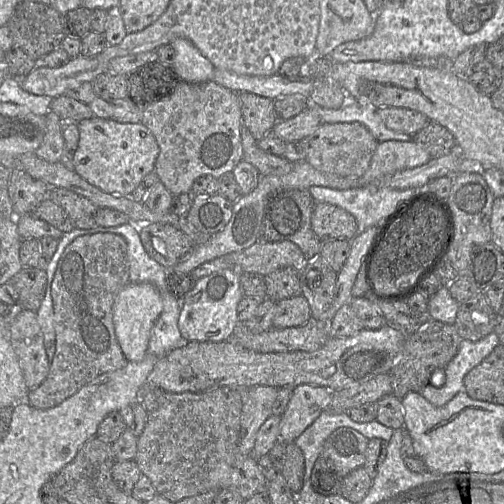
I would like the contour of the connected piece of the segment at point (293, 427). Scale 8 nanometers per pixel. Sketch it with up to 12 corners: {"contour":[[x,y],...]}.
{"contour":[[293,388],[279,440],[294,442],[328,409],[332,391]]}

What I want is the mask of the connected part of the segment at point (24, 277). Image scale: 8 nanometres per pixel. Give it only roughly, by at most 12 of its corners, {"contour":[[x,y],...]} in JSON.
{"contour":[[22,267],[11,278],[20,304],[37,312],[45,297],[43,267]]}

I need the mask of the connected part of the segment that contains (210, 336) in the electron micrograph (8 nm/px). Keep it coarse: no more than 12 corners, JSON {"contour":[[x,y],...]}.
{"contour":[[240,273],[198,279],[181,304],[186,342],[230,340]]}

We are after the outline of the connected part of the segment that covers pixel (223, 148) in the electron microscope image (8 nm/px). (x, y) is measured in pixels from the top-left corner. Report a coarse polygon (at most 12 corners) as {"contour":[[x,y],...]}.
{"contour":[[180,80],[143,108],[173,196],[243,160],[239,94]]}

